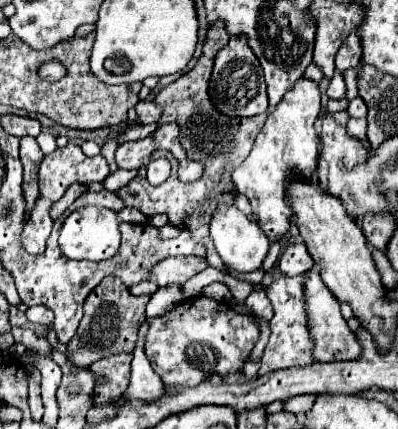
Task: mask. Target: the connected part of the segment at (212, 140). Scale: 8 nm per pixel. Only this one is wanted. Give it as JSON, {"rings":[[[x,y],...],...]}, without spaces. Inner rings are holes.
{"rings":[[[215,25],[205,43],[203,43],[203,55],[199,57],[197,65],[183,73],[177,81],[165,85],[159,95],[155,97],[155,101],[163,107],[163,115],[161,115],[161,123],[169,123],[169,121],[177,121],[181,125],[181,143],[187,151],[189,159],[197,159],[205,165],[203,177],[193,181],[193,183],[181,183],[177,179],[177,165],[179,161],[173,159],[171,153],[165,151],[157,151],[153,153],[153,159],[157,157],[165,157],[171,163],[171,177],[159,185],[159,187],[151,187],[145,179],[145,167],[139,169],[139,175],[127,185],[127,205],[139,209],[145,217],[153,217],[157,213],[165,213],[169,217],[169,223],[179,227],[179,229],[187,229],[193,240],[201,242],[206,246],[206,259],[209,266],[215,267],[220,271],[226,272],[226,267],[218,255],[214,244],[209,235],[209,221],[213,215],[213,209],[219,203],[225,205],[233,205],[233,197],[237,193],[237,189],[233,189],[233,181],[231,181],[231,173],[237,165],[243,163],[243,159],[249,155],[253,141],[257,137],[257,133],[261,131],[267,115],[257,115],[257,117],[247,117],[247,119],[231,119],[225,117],[221,113],[217,113],[217,109],[213,109],[213,103],[209,101],[209,77],[211,77],[211,69],[213,69],[213,61],[215,55],[219,53],[219,49],[223,49],[229,43],[229,37],[225,37],[225,29],[221,29],[221,25]]]}

